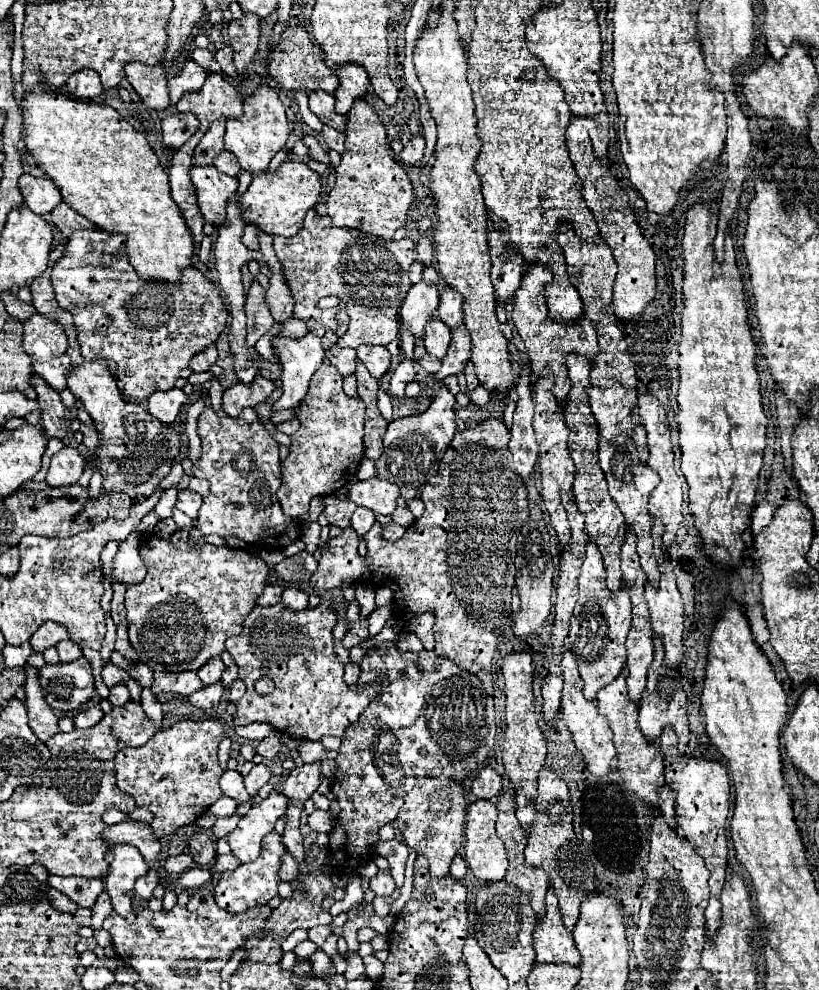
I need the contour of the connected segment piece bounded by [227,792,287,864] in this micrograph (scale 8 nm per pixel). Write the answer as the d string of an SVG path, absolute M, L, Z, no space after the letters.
M271 792L259 804L251 806L247 816L243 816L233 832L229 832L227 842L231 846L231 854L241 862L253 862L259 854L259 844L265 834L275 828L279 816L285 814L287 802L281 792Z

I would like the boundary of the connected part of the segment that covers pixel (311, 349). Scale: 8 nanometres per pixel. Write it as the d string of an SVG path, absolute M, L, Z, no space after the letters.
M309 332L305 338L273 338L273 346L281 360L281 382L283 396L273 404L273 412L281 412L287 408L297 408L299 402L307 396L309 380L315 370L323 364L325 348L321 346L321 338Z

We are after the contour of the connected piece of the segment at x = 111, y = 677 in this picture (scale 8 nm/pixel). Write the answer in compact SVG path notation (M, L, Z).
M107 662L107 664L103 666L101 678L103 678L103 684L105 684L107 688L113 688L113 686L117 686L117 684L127 684L127 682L129 682L129 674L127 674L123 668L115 666L113 662Z

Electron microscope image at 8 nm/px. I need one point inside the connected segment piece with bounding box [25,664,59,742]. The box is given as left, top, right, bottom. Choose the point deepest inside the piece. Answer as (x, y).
(43, 722)

